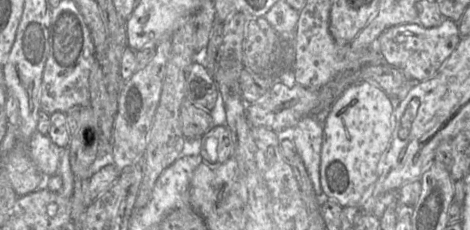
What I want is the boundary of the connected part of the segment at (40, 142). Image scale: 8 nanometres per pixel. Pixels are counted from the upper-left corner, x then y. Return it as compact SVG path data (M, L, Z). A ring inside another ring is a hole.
M36 131L27 144L27 152L43 176L57 175L61 149L51 141L48 135L42 135Z

